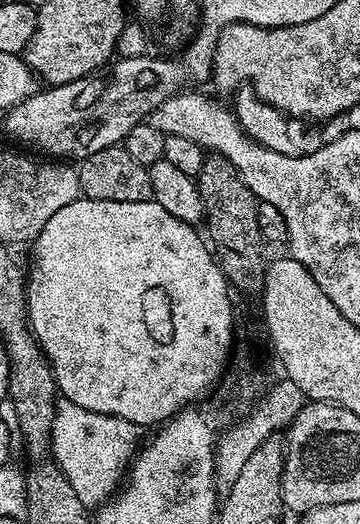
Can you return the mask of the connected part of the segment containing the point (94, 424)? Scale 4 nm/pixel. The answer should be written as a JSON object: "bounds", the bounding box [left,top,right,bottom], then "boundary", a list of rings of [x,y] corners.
{"bounds":[53,401,142,508],"boundary":[[[58,401],[56,408],[53,431],[58,435],[65,433],[65,442],[62,446],[60,443],[60,446],[54,451],[57,466],[65,473],[71,488],[75,488],[75,496],[79,496],[79,500],[83,502],[86,508],[100,507],[108,502],[122,485],[137,451],[142,445],[142,431],[135,424],[131,424],[119,416],[89,412],[87,408],[81,408],[79,404],[74,402]]]}

